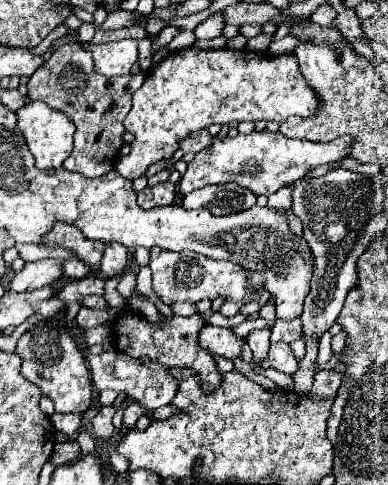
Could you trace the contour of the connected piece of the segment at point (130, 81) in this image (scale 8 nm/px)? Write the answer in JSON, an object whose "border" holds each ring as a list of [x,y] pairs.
{"border":[[[69,42],[59,46],[49,60],[41,68],[29,76],[27,90],[31,100],[43,100],[51,108],[67,114],[73,120],[77,134],[75,134],[75,148],[71,156],[63,162],[63,168],[69,172],[79,172],[87,178],[97,178],[109,170],[101,170],[117,162],[119,148],[123,144],[123,118],[131,108],[131,96],[135,90],[141,88],[145,80],[143,72],[127,74],[127,76],[99,76],[95,72],[95,62],[91,52],[83,48],[79,42]]]}

